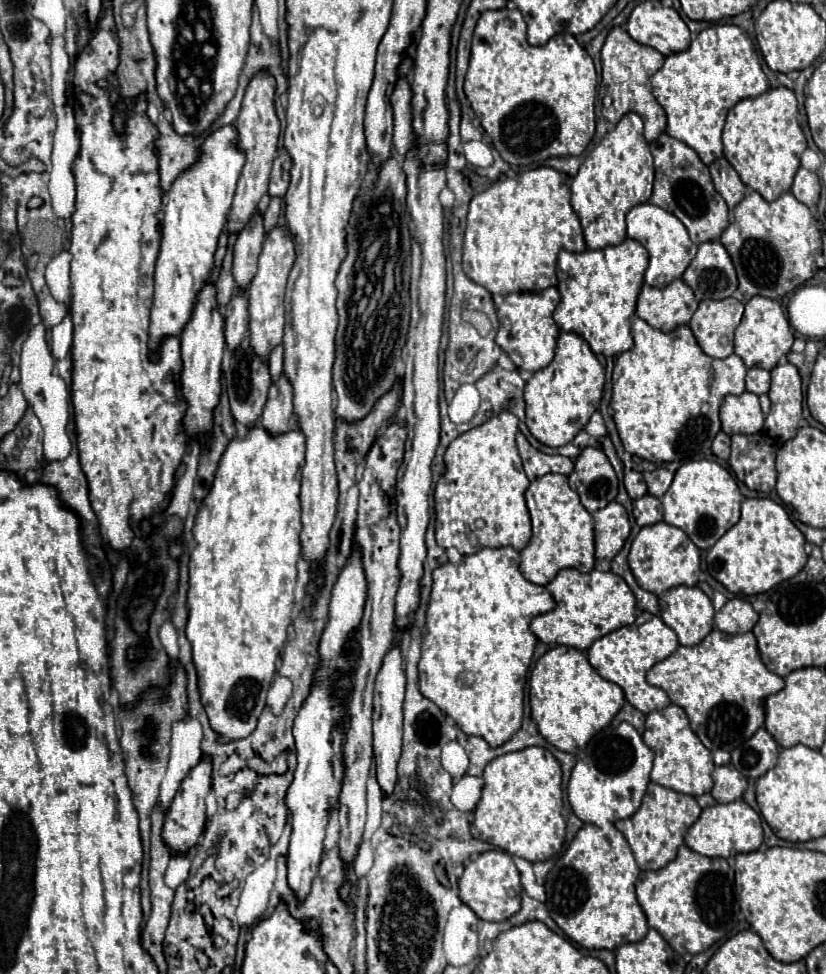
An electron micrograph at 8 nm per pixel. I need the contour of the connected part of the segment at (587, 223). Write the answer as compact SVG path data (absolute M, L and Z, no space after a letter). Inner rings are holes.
M626 113L616 129L606 133L606 137L592 149L570 185L572 207L580 217L584 239L590 249L604 249L626 239L624 217L632 207L650 199L654 179L653 157L642 133L642 119L636 113Z

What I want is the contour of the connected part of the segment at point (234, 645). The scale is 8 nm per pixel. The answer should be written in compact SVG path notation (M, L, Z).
M254 425L248 429L244 437L234 437L220 463L216 469L216 479L210 489L210 493L204 497L202 507L196 515L194 523L194 539L196 539L196 549L190 555L190 589L188 589L188 605L190 605L190 615L188 615L188 625L186 625L186 637L192 643L192 655L194 655L194 665L198 671L198 685L202 693L202 705L208 713L210 725L214 731L220 733L220 741L232 741L232 739L244 739L248 737L258 723L258 717L262 709L266 707L266 693L272 685L272 675L276 673L276 659L286 643L286 629L290 625L290 613L294 605L294 585L296 585L296 561L302 553L300 545L300 481L302 481L302 467L304 467L304 435L294 427L292 431L286 431L282 435L272 435L268 433L262 425Z

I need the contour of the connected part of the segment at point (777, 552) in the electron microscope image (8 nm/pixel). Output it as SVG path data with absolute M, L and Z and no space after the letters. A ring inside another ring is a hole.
M746 499L742 503L740 521L728 529L712 549L708 549L708 573L734 595L766 593L778 583L800 573L808 559L804 543L804 535L790 521L782 505L772 499Z

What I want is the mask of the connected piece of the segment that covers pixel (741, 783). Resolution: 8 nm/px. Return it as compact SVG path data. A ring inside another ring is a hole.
M732 765L716 767L712 773L712 779L714 779L712 797L718 803L732 803L736 799L742 799L744 791L748 787L746 777L740 771L736 771Z

